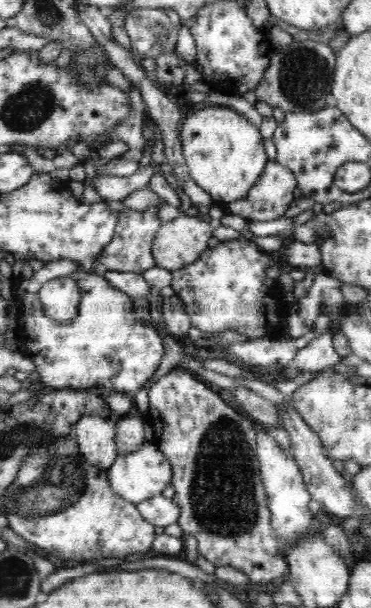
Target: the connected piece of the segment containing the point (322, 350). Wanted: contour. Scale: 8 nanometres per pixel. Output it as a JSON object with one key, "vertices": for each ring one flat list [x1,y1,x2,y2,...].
{"vertices":[[338,326,338,331,334,332,334,333,330,333,328,331,320,334,318,337,316,337,309,345,306,345,306,347,304,347,303,349,300,349,298,351,298,354,296,355,296,358,293,360,291,366,293,368,295,368,296,370,298,370,298,372,303,371,322,371,322,370,326,370,326,369,333,369,334,365,339,365,339,367,341,367,340,361,342,359,342,357,338,356,338,353,336,353,336,351,334,350,334,334,340,332,339,331,339,326]]}

